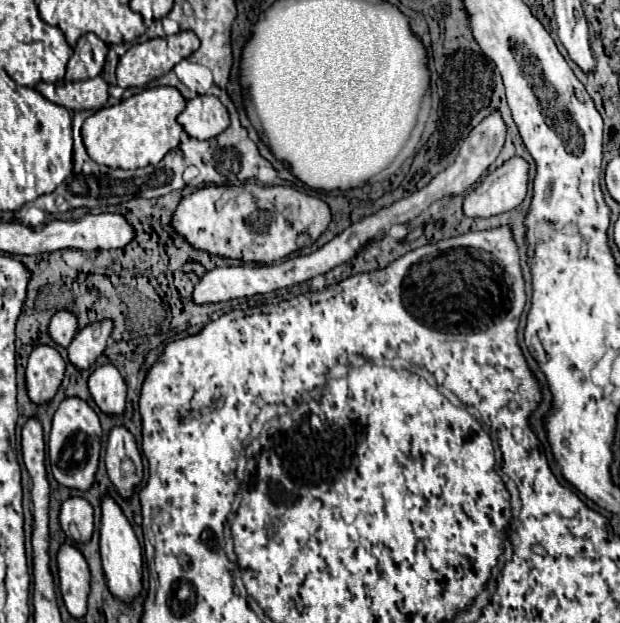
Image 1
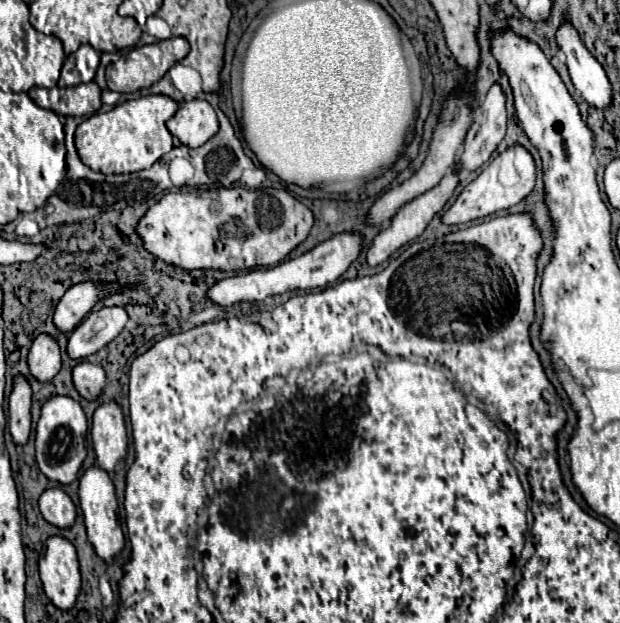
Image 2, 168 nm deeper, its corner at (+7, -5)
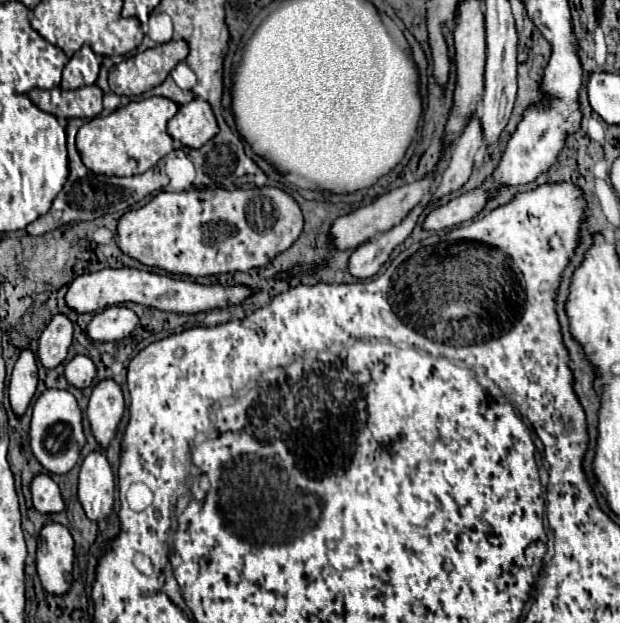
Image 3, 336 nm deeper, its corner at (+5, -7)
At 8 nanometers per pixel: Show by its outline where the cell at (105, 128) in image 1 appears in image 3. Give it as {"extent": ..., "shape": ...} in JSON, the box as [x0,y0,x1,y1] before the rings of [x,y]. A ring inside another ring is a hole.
{"extent":[76,97,178,177],"shape":[[[148,97],[142,101],[132,101],[108,117],[94,117],[84,123],[76,135],[76,147],[84,165],[94,173],[116,177],[130,177],[148,171],[174,149],[166,123],[176,115],[176,111],[178,105],[170,103],[170,99]]]}

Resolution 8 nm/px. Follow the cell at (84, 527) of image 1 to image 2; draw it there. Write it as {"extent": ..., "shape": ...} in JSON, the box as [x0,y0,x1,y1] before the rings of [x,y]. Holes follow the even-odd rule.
{"extent":[38,489,76,529],"shape":[[[46,489],[40,495],[38,505],[40,505],[42,517],[60,529],[70,527],[76,519],[76,507],[62,489]]]}

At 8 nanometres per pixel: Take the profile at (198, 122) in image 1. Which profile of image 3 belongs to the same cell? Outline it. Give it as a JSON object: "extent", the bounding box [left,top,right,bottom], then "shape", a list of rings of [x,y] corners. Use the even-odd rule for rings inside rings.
{"extent":[168,97,218,147],"shape":[[[196,97],[182,105],[178,113],[168,121],[168,133],[182,141],[186,147],[202,147],[218,133],[218,123],[210,103]]]}

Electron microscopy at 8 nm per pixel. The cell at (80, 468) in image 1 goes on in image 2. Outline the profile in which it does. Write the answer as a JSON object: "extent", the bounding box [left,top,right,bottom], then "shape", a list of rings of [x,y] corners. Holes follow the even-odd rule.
{"extent":[36,395,88,483],"shape":[[[64,395],[50,397],[42,409],[36,423],[36,463],[40,471],[58,483],[72,483],[78,477],[80,465],[86,457],[86,433],[88,421],[78,401]]]}

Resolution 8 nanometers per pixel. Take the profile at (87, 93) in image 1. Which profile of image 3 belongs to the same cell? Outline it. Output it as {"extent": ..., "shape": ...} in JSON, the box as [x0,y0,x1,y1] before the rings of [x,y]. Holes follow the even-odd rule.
{"extent":[28,85,103,119],"shape":[[[98,85],[80,87],[80,89],[64,90],[61,87],[50,91],[32,89],[28,93],[30,101],[38,105],[42,111],[57,117],[80,117],[80,119],[94,119],[100,115],[103,107],[103,91]]]}

